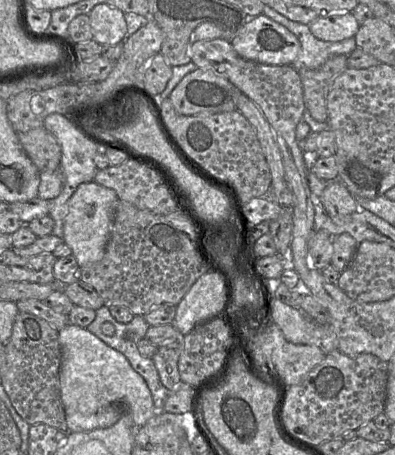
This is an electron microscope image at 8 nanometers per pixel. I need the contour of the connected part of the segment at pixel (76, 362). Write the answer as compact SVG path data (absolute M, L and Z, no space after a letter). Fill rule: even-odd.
M68 324L58 334L62 353L60 394L70 432L108 428L121 418L129 418L136 428L140 428L158 412L144 378L133 369L121 352L109 347L86 328L77 325Z

